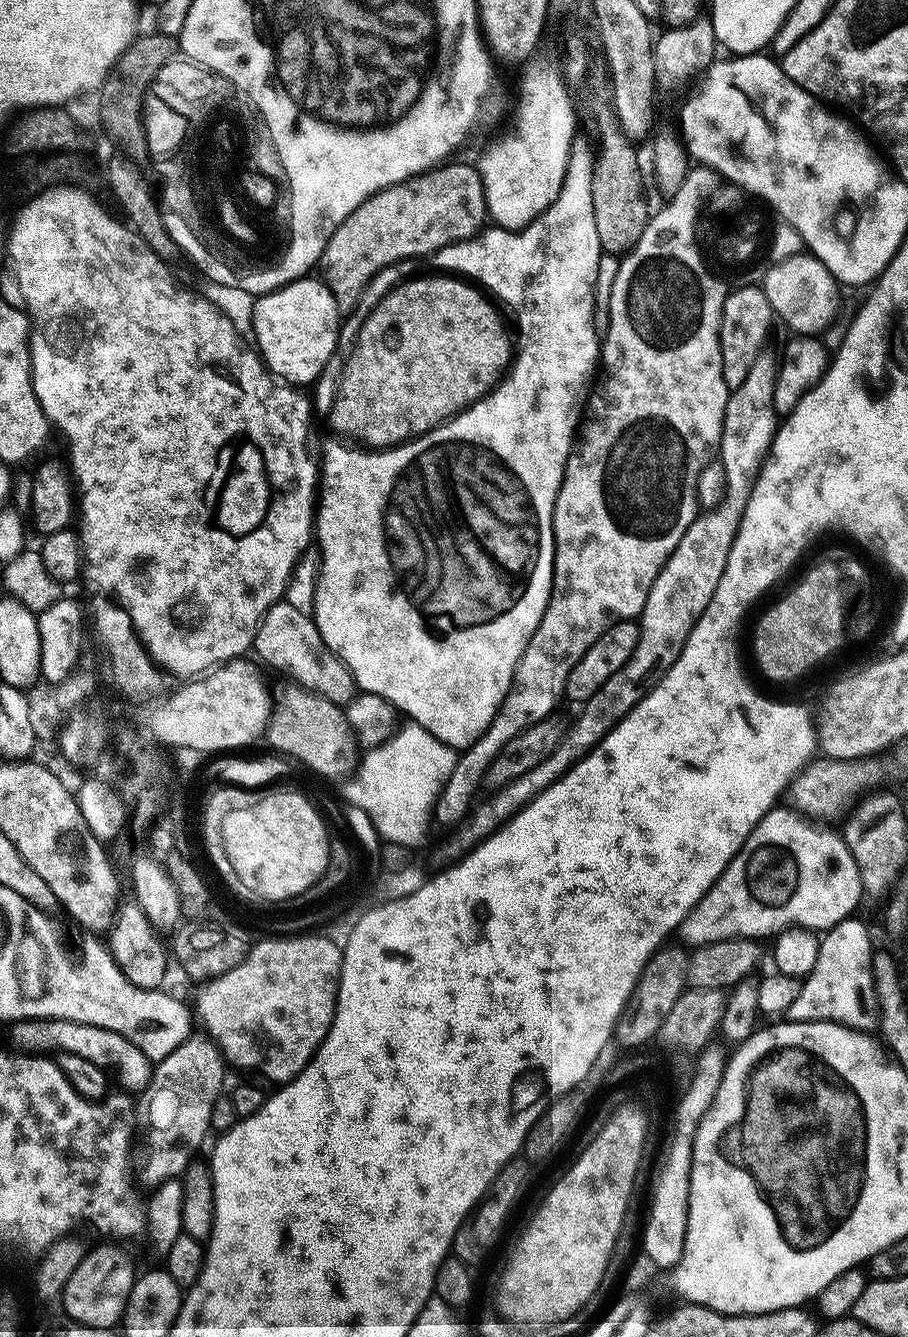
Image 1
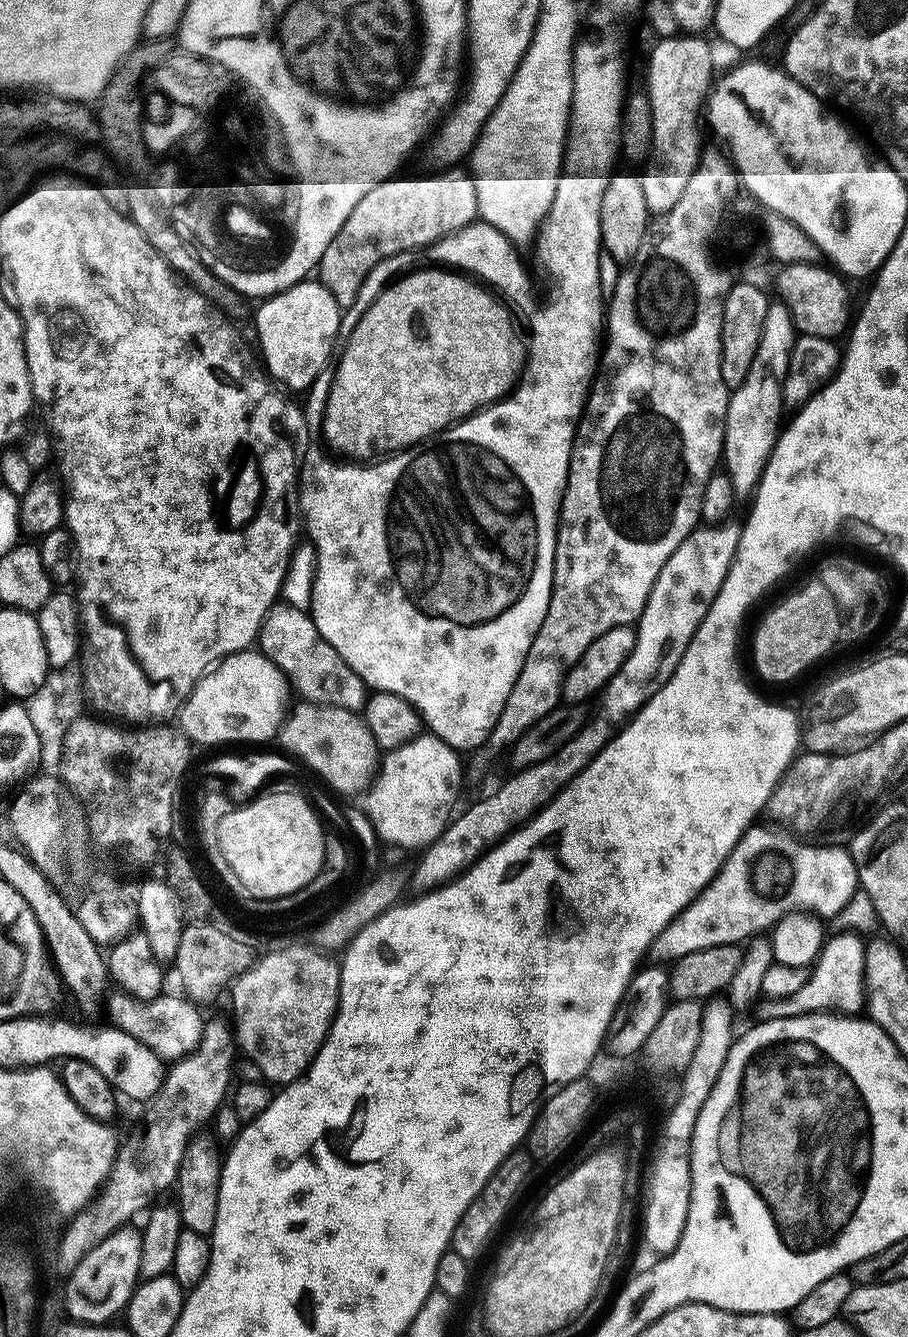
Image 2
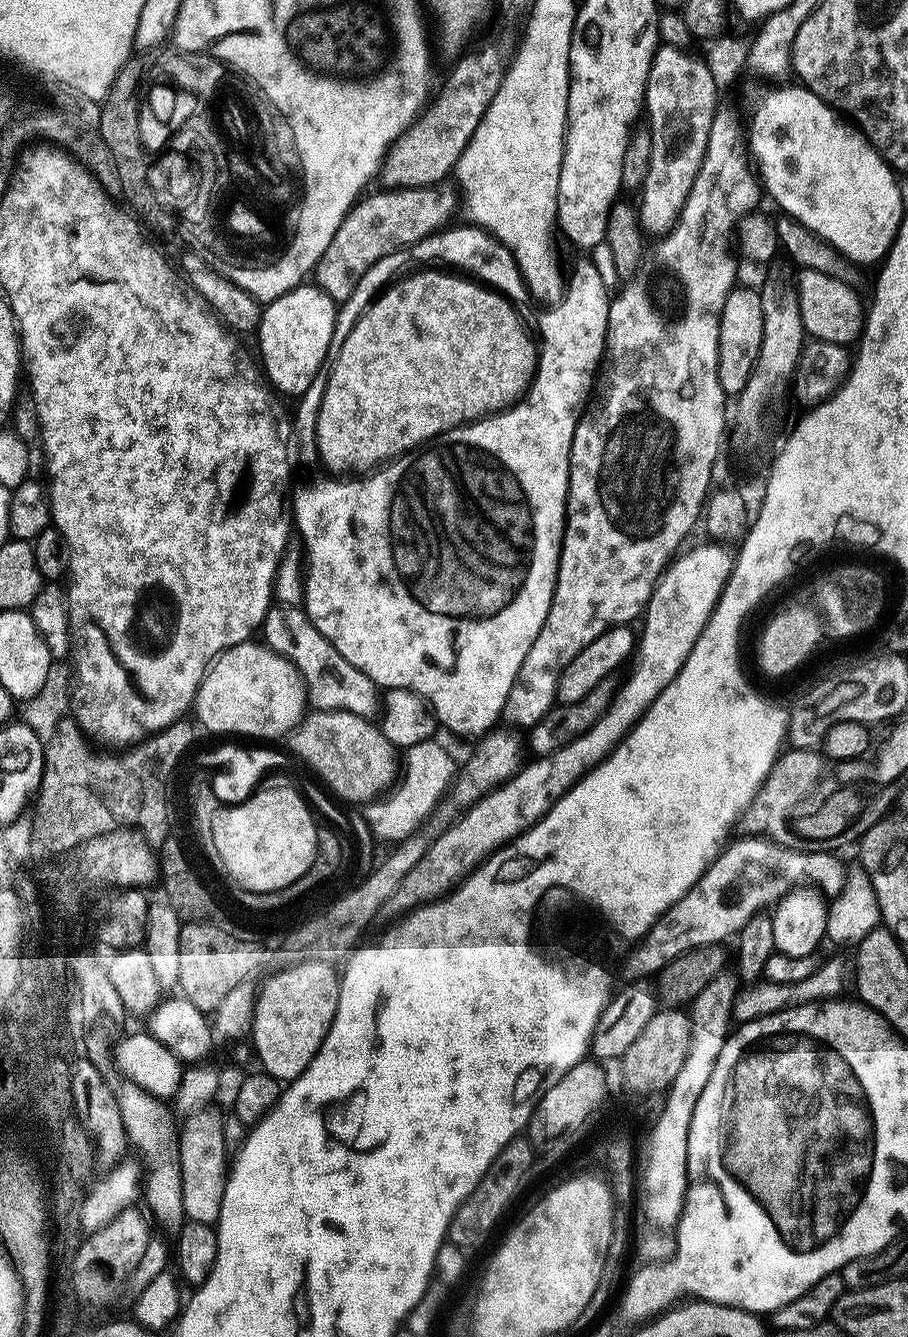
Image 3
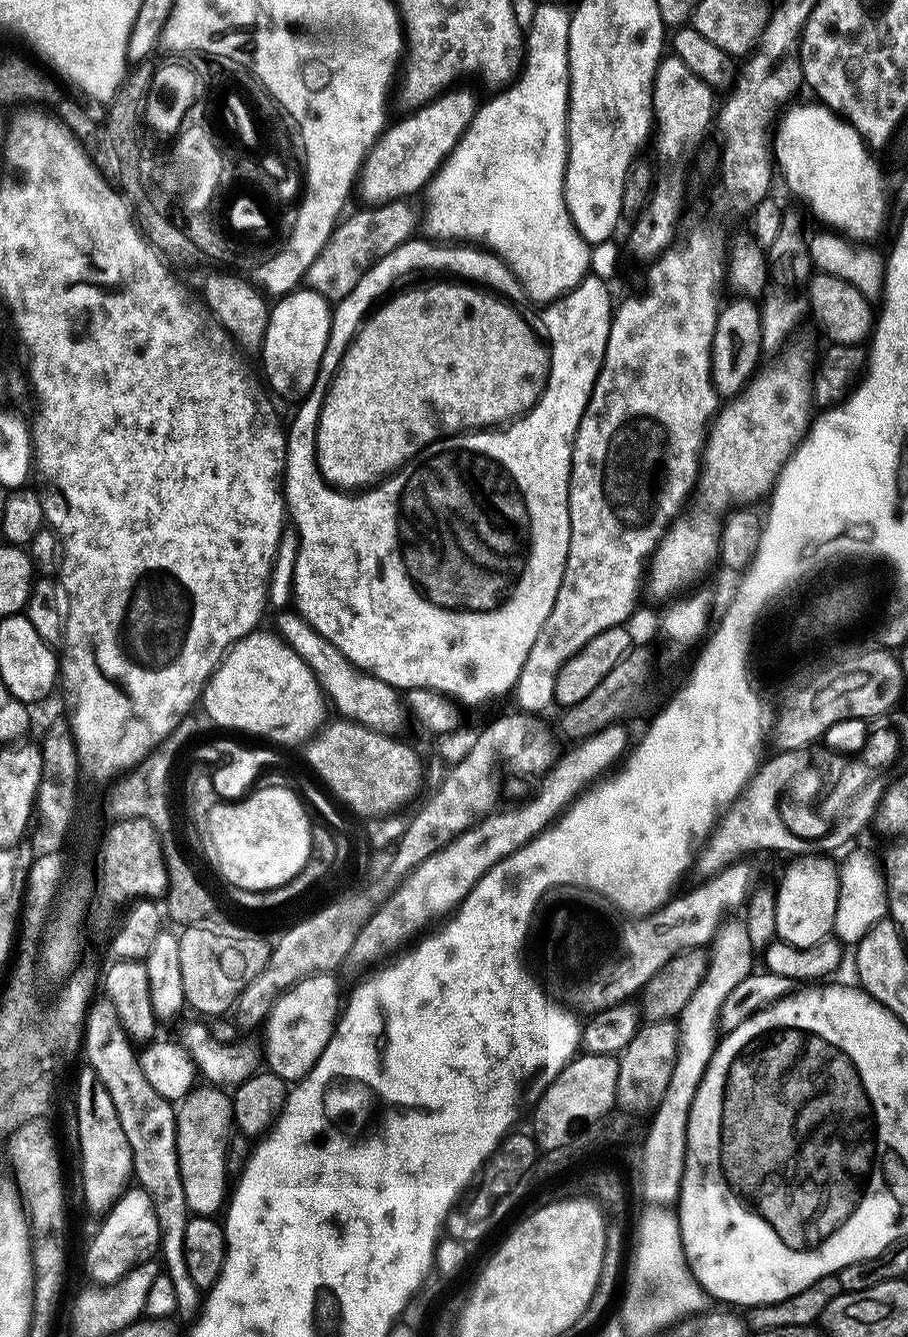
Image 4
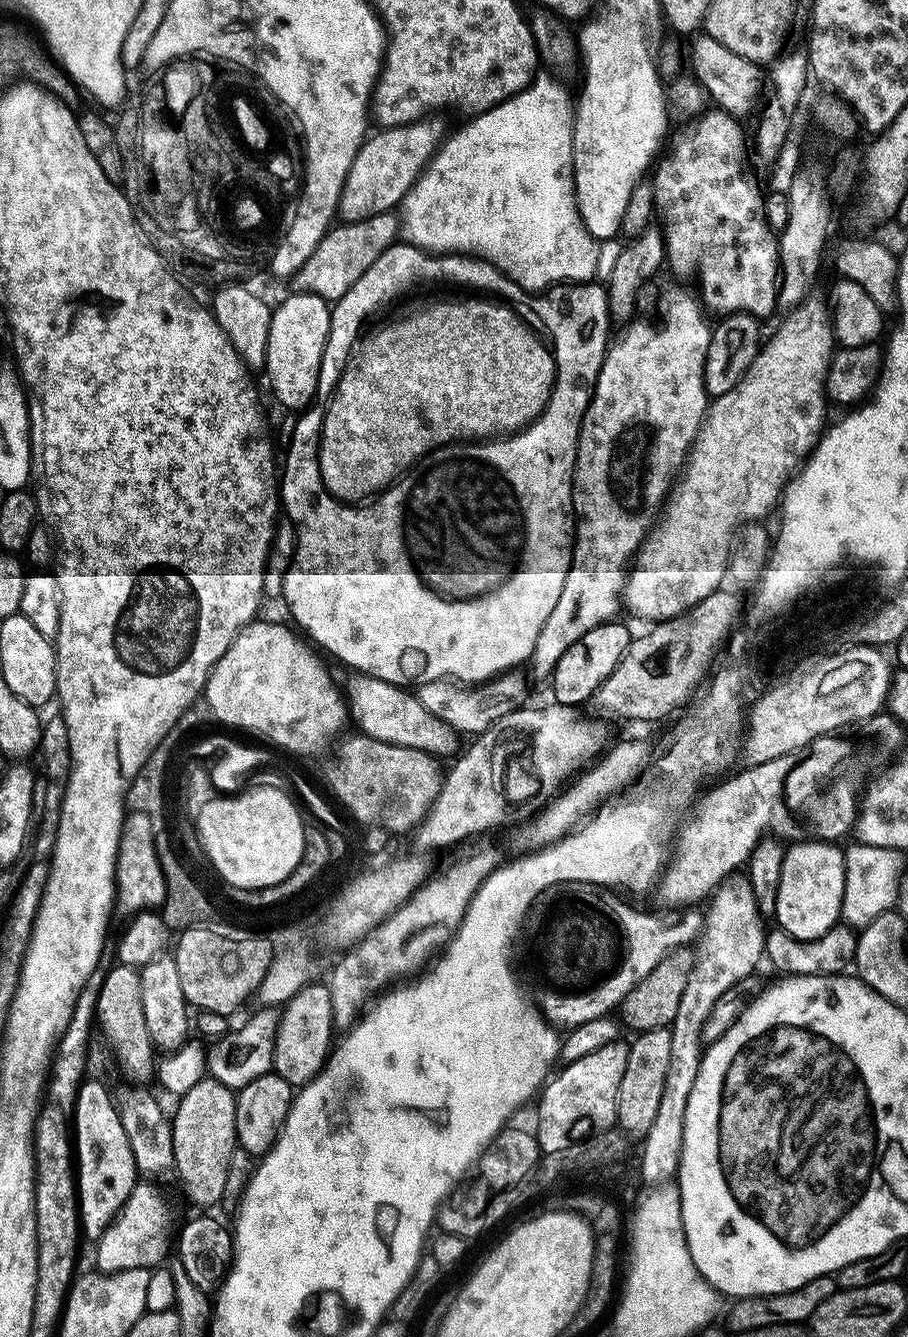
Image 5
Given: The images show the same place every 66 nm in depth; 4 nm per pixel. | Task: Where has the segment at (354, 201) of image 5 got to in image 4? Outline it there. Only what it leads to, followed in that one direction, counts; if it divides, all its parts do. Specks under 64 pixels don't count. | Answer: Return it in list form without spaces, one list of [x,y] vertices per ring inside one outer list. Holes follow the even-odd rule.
[[[449,90],[437,96],[431,104],[415,109],[397,124],[389,123],[381,132],[380,139],[372,145],[360,166],[358,196],[360,192],[365,205],[379,206],[412,198],[408,196],[416,191],[419,193],[435,176],[444,157],[464,135],[478,107],[478,100],[470,93],[456,91]]]

